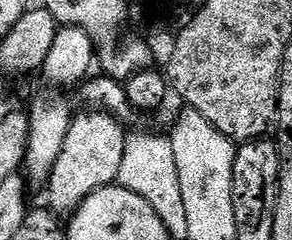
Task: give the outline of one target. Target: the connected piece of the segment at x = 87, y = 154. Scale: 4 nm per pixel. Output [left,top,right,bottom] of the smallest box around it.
[48,112,127,216]

